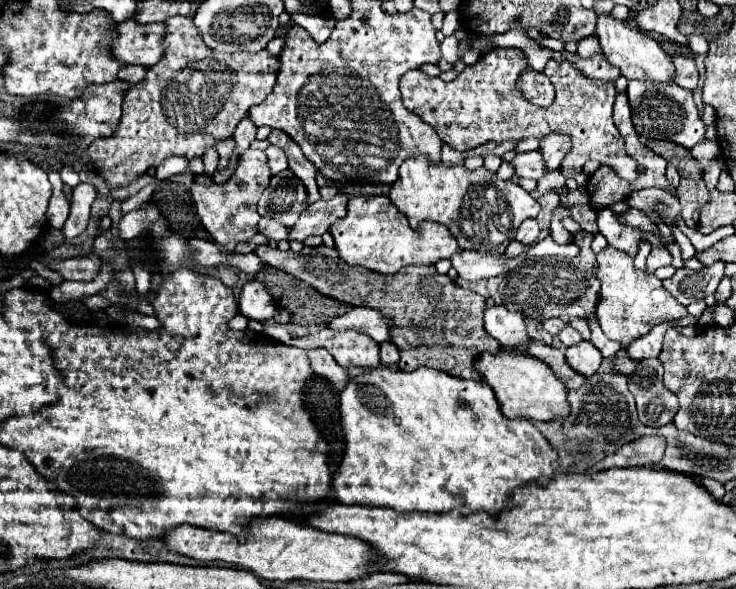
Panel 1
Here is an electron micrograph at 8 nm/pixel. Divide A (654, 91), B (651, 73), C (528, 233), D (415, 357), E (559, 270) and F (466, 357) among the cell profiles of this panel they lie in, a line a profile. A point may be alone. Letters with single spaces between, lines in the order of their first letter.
A
B
C
D F
E

